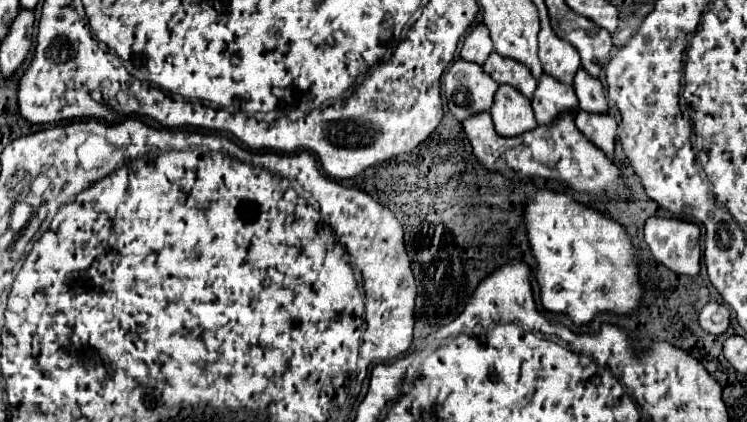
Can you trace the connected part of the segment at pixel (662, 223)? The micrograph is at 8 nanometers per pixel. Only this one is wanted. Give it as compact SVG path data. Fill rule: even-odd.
M649 218L645 242L657 262L685 276L697 276L701 262L701 230L697 224L677 218Z

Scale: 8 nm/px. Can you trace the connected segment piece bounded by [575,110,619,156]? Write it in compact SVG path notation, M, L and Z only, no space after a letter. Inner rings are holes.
M579 110L579 116L575 116L575 124L595 146L599 146L605 154L613 156L615 136L619 134L619 124L611 114L595 116L595 112Z

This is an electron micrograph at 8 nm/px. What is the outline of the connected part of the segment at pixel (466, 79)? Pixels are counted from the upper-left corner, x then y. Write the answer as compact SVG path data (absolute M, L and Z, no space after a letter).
M467 60L453 62L445 74L447 106L457 120L489 110L497 88L499 84L495 84L479 64Z

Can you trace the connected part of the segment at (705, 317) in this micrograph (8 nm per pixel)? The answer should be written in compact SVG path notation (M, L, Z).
M709 302L709 304L705 304L705 308L699 314L699 324L703 330L719 336L719 334L725 334L725 330L729 328L729 314L731 314L731 310L727 306Z

